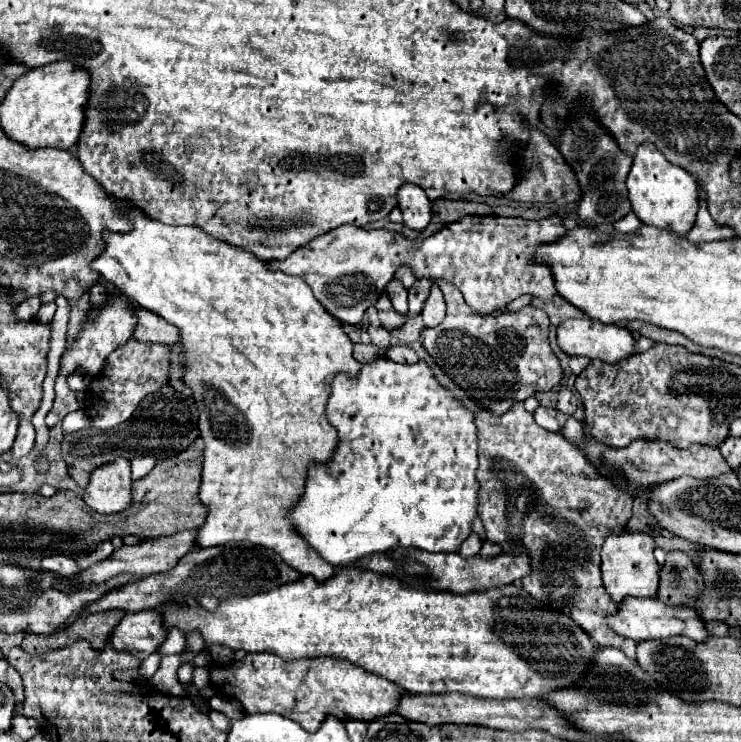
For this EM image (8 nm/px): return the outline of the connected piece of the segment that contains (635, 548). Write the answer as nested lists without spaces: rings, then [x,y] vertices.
[[[628,527],[620,529],[620,531],[612,531],[608,533],[608,537],[604,539],[602,545],[602,581],[604,587],[608,591],[608,595],[620,603],[624,597],[656,597],[656,589],[658,589],[658,563],[654,559],[654,539],[648,533],[642,531],[630,531]]]

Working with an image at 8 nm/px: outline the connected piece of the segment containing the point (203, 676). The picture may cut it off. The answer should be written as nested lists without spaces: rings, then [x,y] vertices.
[[[194,667],[192,685],[198,690],[206,689],[210,682],[210,676],[207,667]]]

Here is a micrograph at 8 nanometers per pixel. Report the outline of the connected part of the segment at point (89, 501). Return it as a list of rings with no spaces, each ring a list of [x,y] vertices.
[[[118,457],[92,471],[84,491],[84,503],[98,513],[118,513],[130,505],[130,489],[130,463]]]

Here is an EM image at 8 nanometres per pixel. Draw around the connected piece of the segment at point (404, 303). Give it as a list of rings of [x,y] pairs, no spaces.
[[[390,281],[386,291],[390,293],[390,301],[392,307],[400,313],[400,315],[408,315],[408,291],[398,283],[398,281]]]

